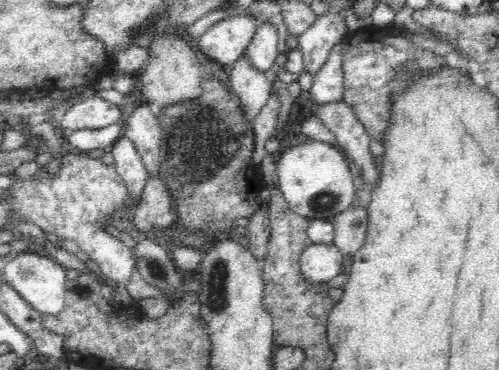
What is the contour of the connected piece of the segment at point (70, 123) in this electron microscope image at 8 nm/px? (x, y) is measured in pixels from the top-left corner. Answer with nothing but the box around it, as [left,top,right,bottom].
[55,96,122,134]

